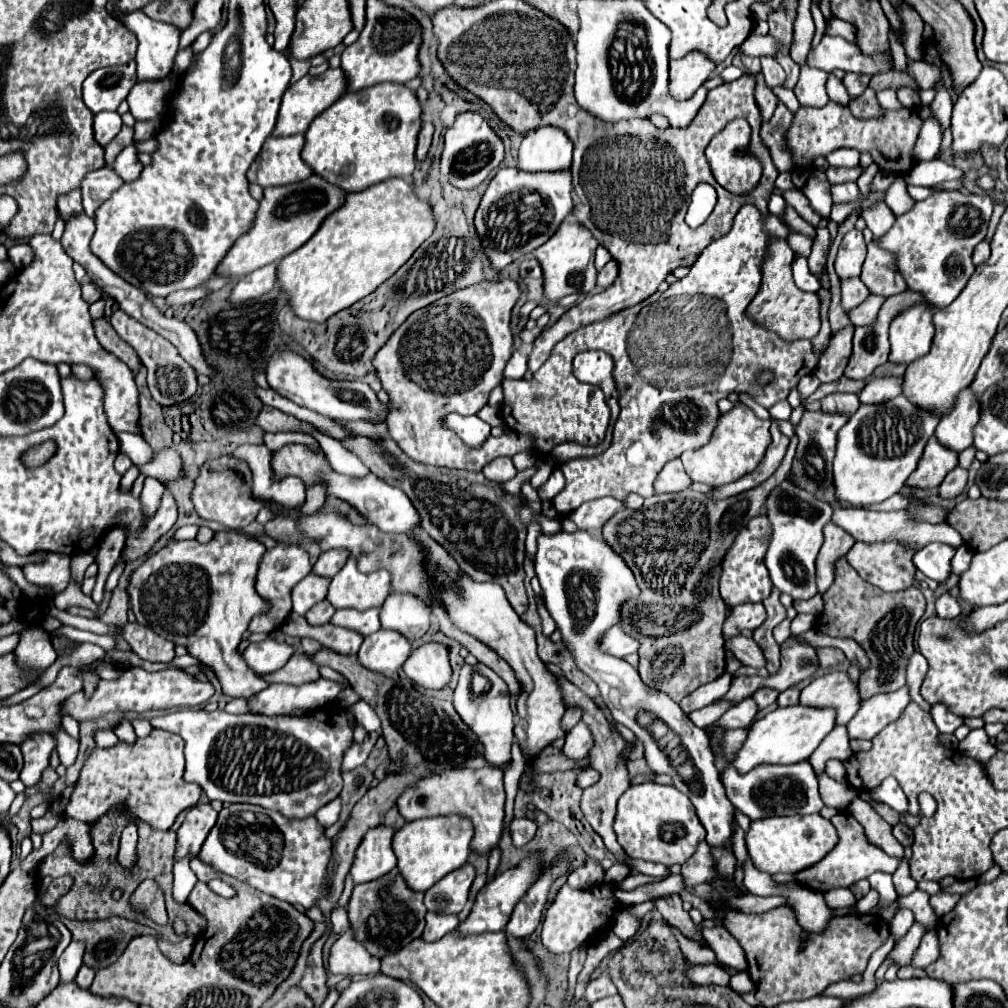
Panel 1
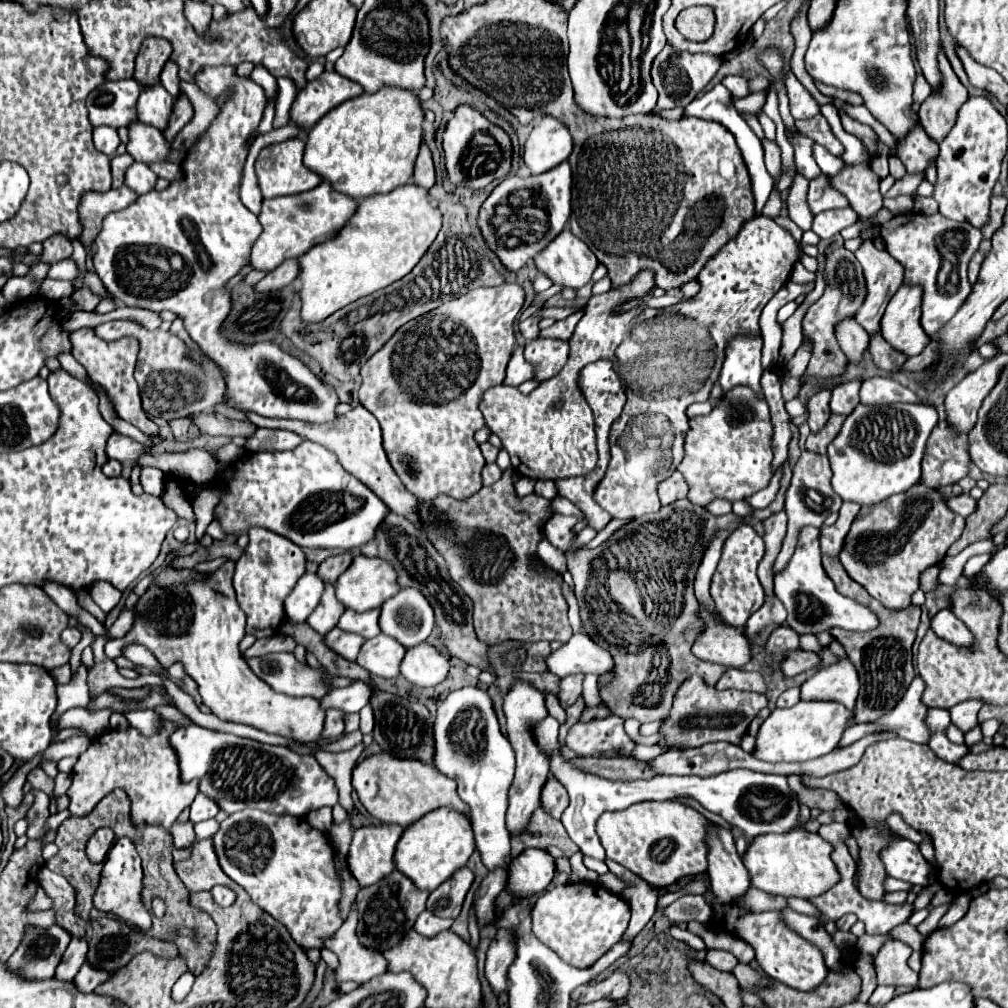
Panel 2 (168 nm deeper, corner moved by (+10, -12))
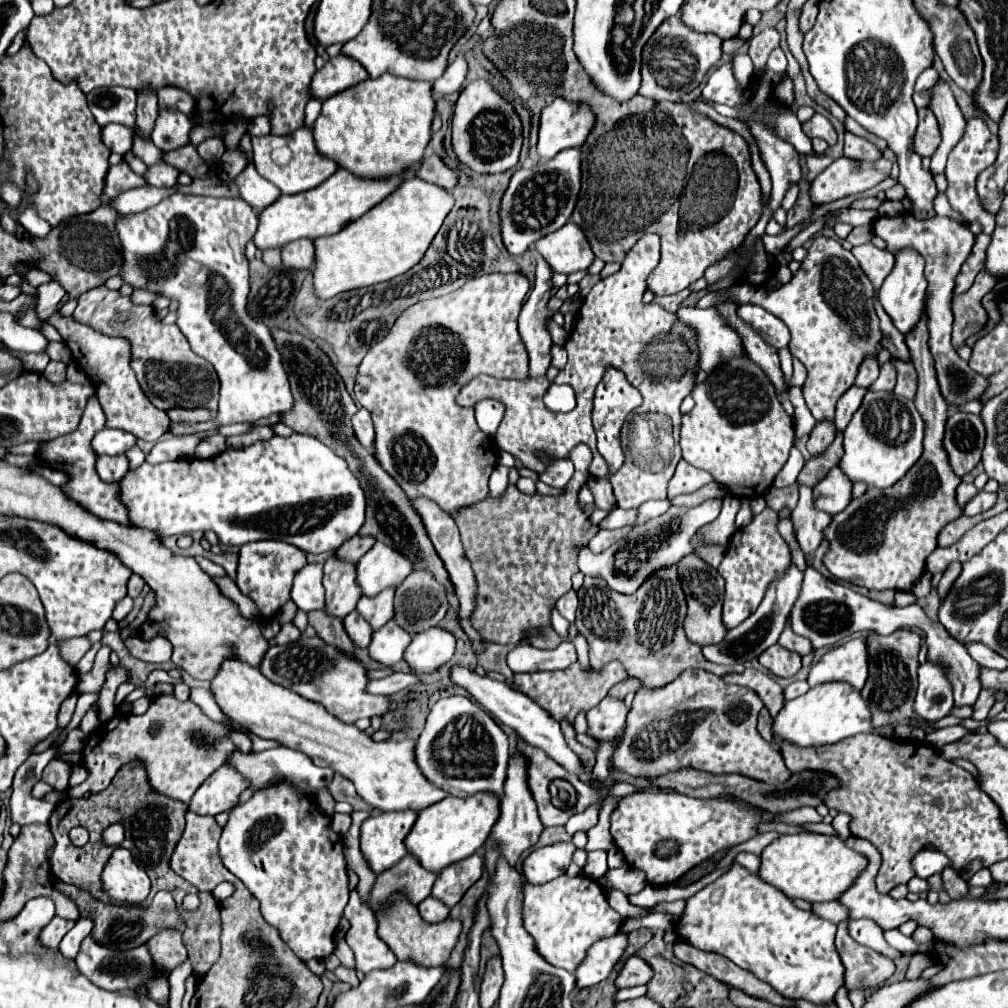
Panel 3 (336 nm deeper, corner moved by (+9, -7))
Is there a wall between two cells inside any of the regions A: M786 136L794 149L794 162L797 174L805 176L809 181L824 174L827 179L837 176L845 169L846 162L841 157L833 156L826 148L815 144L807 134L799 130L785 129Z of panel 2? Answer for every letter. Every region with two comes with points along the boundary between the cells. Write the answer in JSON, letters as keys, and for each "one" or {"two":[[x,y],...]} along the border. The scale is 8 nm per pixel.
{"A":{"two":[[815,144],[812,148],[812,155],[822,173]]}}

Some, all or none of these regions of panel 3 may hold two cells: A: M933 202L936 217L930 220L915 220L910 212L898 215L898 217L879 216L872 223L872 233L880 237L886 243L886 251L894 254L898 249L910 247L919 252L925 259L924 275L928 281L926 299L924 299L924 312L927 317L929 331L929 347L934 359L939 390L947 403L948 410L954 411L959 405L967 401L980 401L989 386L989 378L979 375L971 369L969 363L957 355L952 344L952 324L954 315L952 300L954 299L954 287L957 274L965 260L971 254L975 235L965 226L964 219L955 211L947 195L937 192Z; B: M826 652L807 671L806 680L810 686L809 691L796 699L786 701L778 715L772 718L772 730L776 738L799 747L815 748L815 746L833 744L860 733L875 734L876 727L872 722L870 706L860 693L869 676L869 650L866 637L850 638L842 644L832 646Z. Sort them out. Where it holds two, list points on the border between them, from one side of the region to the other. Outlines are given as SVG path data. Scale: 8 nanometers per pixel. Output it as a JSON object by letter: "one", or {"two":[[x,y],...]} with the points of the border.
{"A":{"two":[[936,215],[947,216],[964,225]]},"B":{"two":[[810,687],[830,680],[844,680],[859,690]]}}

